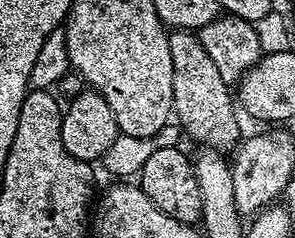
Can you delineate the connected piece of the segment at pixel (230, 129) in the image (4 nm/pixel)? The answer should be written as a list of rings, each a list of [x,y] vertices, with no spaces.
[[[170,29],[169,47],[175,122],[188,137],[190,134],[195,141],[201,142],[197,144],[202,147],[218,152],[232,151],[242,134],[241,126],[237,123],[239,110],[235,105],[230,83],[225,82],[223,76],[219,76],[215,60],[207,56],[207,48],[203,48],[200,37],[194,31]]]

